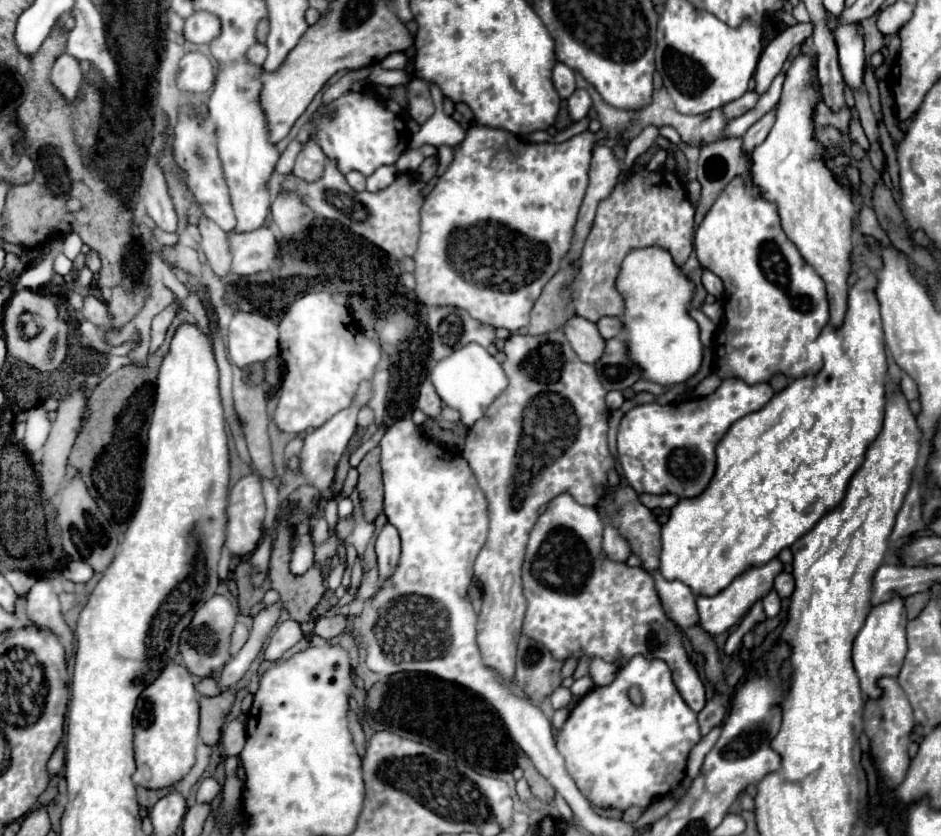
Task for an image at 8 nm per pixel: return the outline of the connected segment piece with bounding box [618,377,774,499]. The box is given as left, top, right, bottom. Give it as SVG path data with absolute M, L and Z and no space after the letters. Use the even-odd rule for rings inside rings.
M722 379L720 387L702 399L670 405L638 405L630 409L618 429L618 461L636 493L674 493L680 499L698 497L716 473L716 445L726 429L740 417L754 413L770 401L774 389L768 383L748 385L742 379Z

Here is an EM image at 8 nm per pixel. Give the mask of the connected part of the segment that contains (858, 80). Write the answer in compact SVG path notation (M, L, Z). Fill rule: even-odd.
M840 25L834 29L836 45L838 45L838 59L844 81L856 89L862 85L864 75L864 39L858 35L856 25Z

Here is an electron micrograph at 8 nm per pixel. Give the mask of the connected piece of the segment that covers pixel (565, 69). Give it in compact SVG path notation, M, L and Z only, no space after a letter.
M556 63L552 69L552 81L562 99L568 99L576 91L576 81L574 81L574 71L568 65Z

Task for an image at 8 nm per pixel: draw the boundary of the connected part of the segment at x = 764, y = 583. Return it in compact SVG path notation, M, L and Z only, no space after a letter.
M774 557L772 561L760 565L760 567L750 567L748 571L744 571L742 575L738 575L724 591L720 591L714 597L706 597L706 595L698 595L696 603L698 603L698 625L708 631L710 635L720 635L724 631L728 631L738 619L740 615L746 615L750 611L750 607L766 597L766 593L770 593L770 589L774 587L774 577L778 573L782 573L784 565L778 557Z

